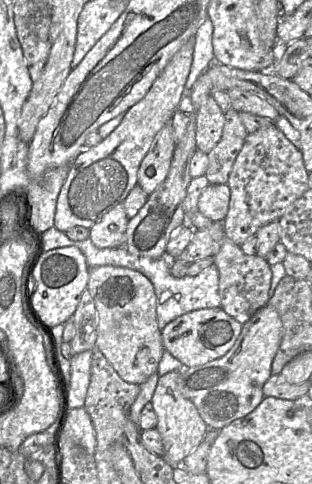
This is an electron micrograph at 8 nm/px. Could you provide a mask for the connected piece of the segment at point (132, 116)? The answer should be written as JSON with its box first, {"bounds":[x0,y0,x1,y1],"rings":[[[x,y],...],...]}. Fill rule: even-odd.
{"bounds":[54,36,194,232],"rings":[[[194,36],[171,58],[146,95],[124,113],[121,123],[99,144],[82,150],[69,165],[68,176],[57,197],[54,227],[61,232],[82,226],[90,229],[101,218],[123,203],[137,184],[142,159],[157,133],[172,118],[188,78],[194,51]]]}

